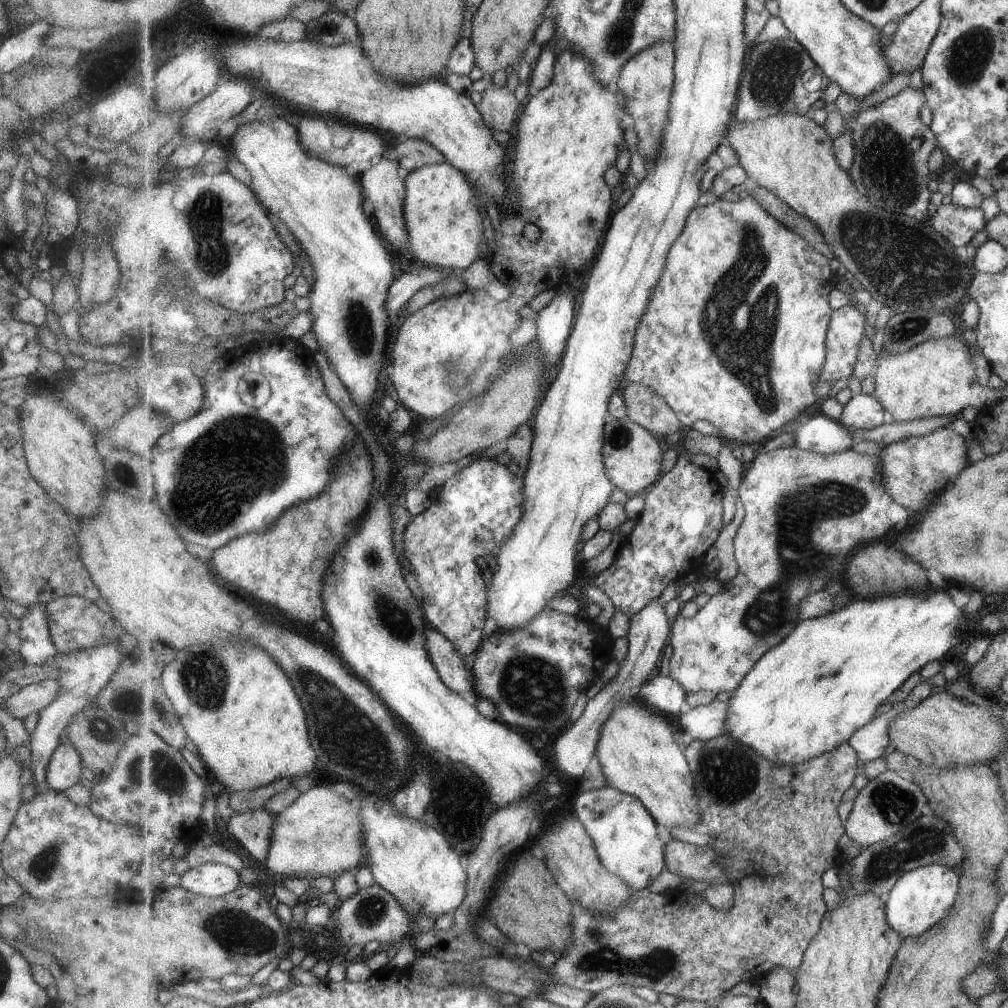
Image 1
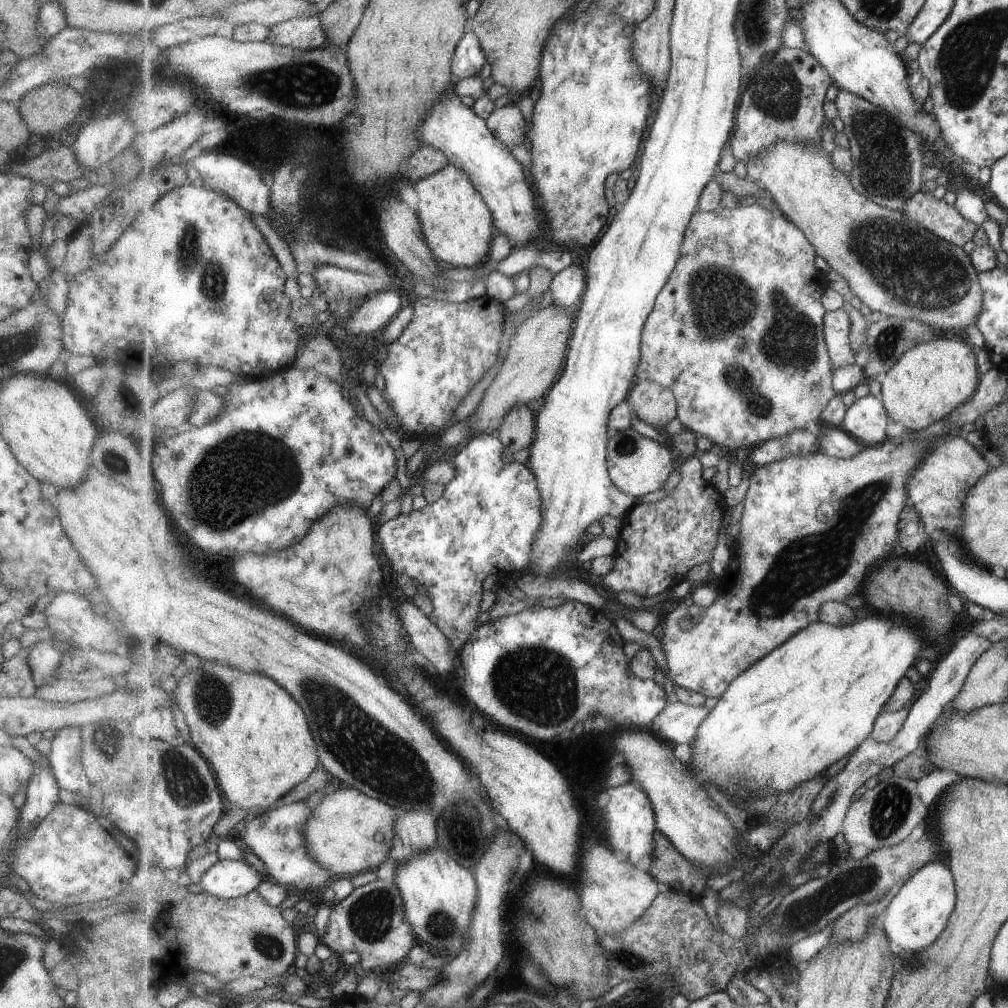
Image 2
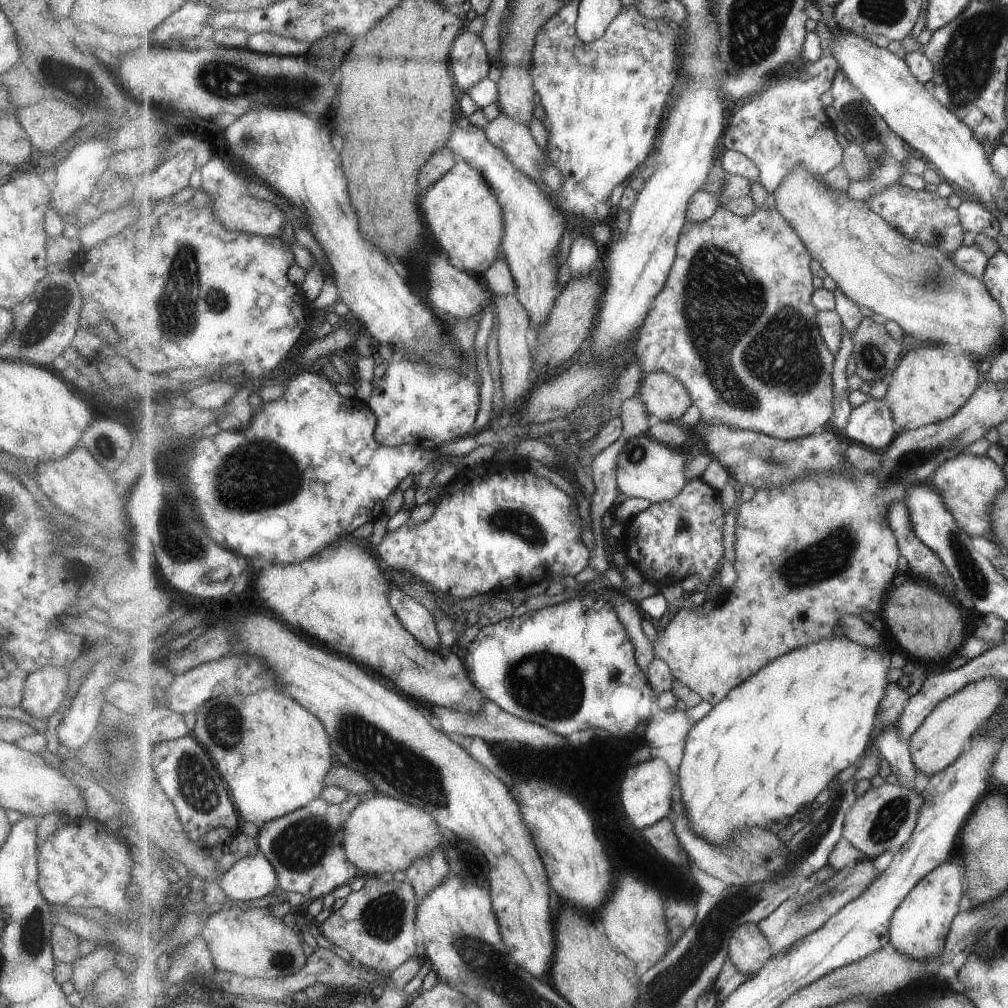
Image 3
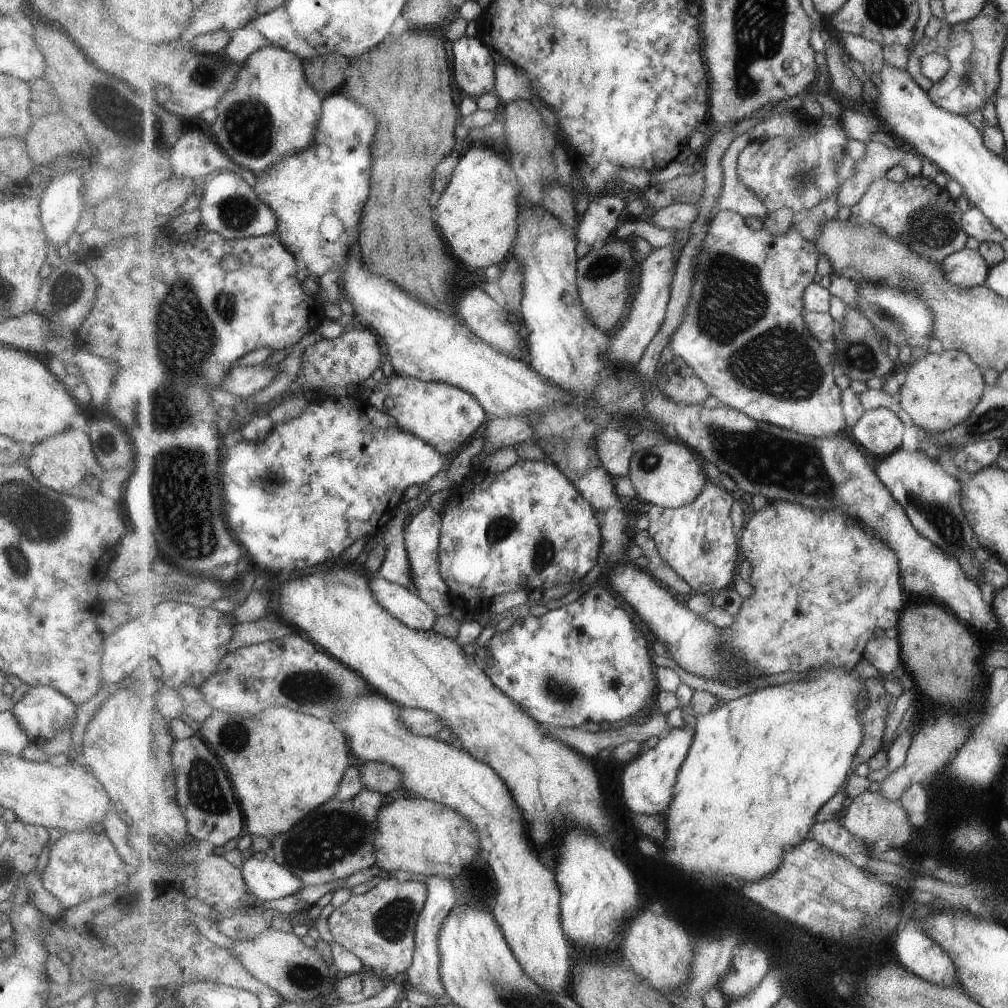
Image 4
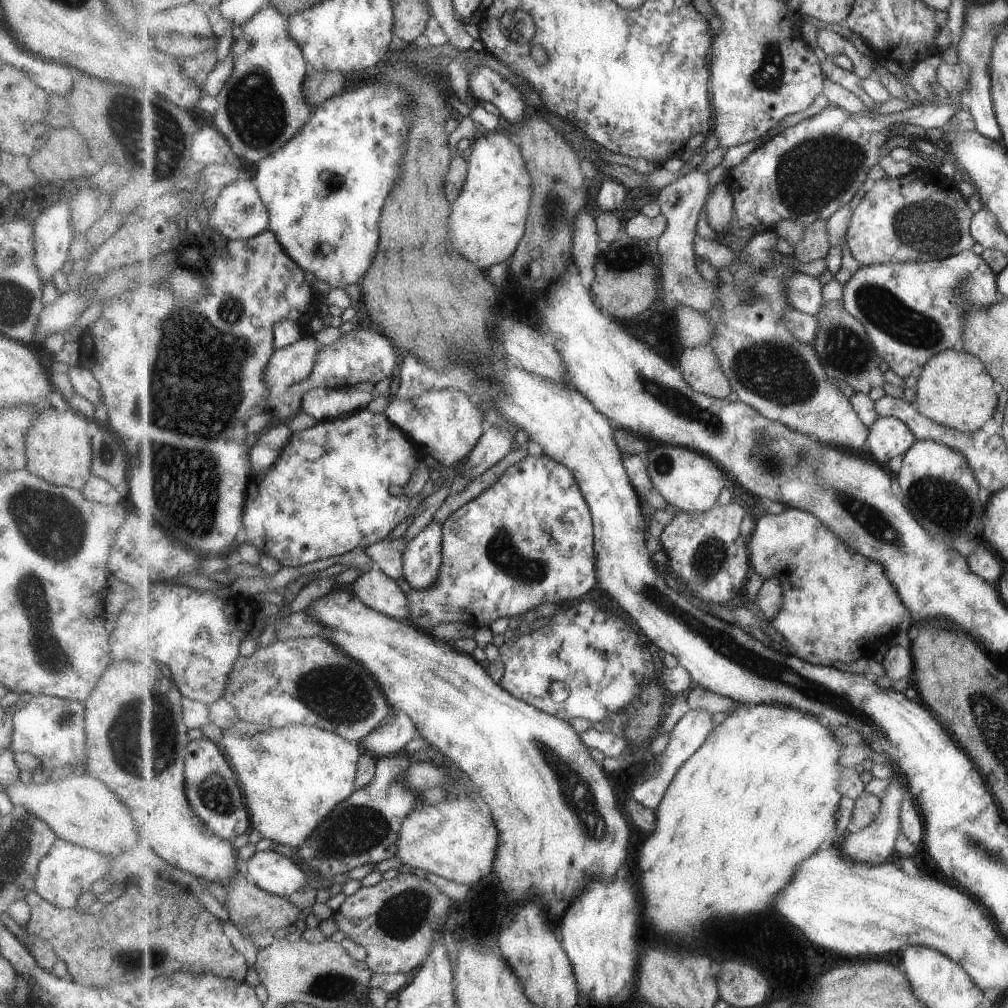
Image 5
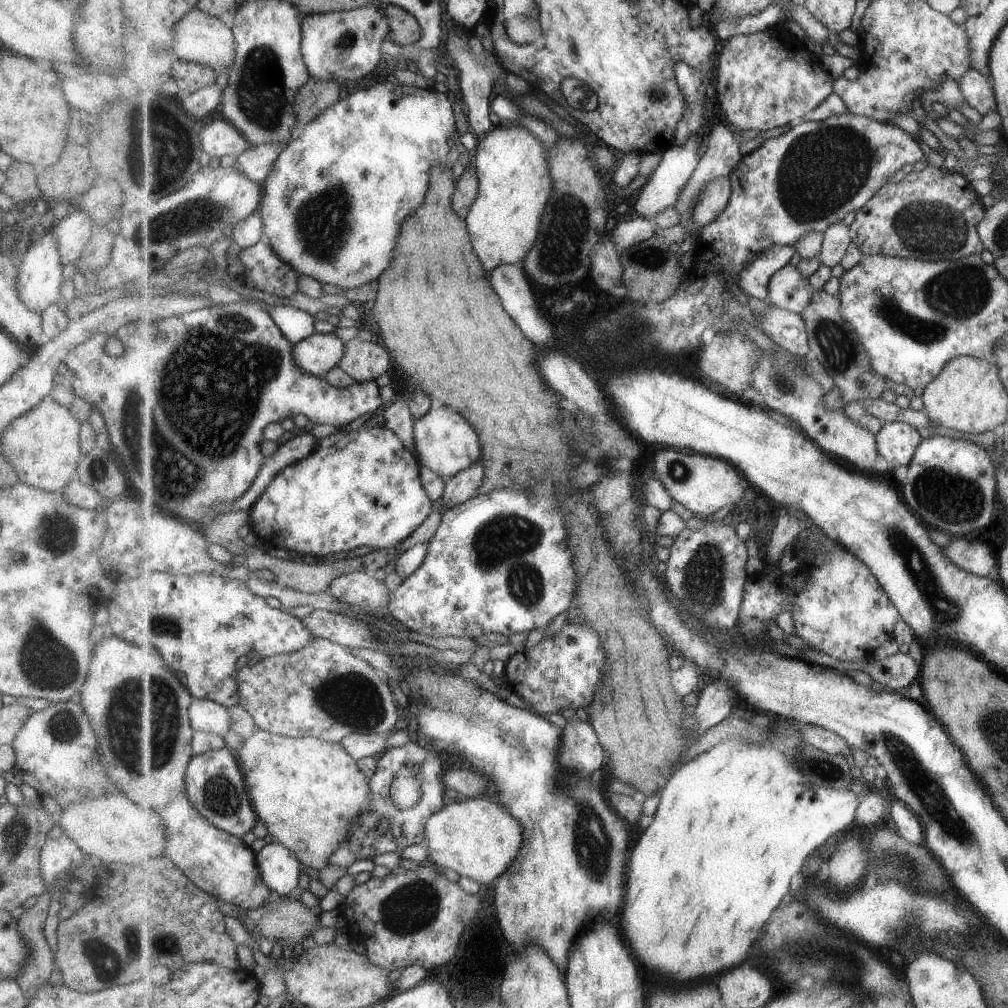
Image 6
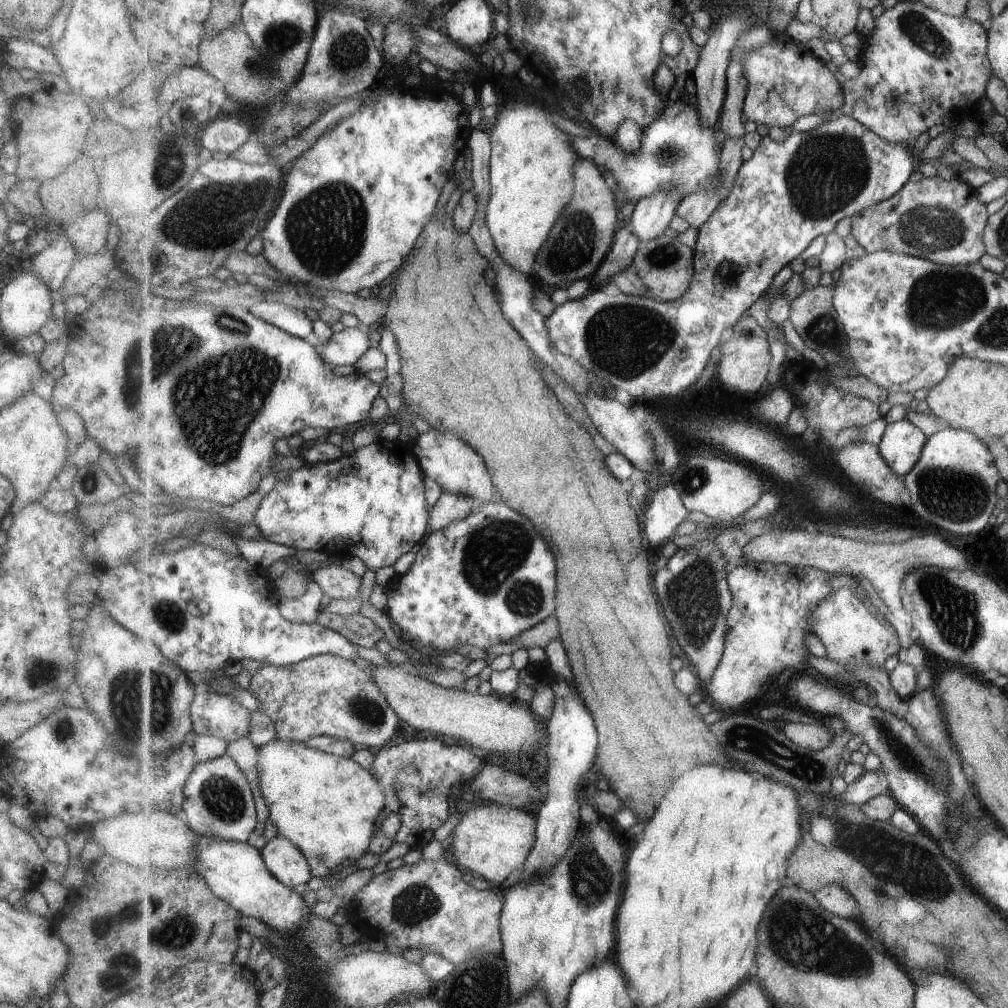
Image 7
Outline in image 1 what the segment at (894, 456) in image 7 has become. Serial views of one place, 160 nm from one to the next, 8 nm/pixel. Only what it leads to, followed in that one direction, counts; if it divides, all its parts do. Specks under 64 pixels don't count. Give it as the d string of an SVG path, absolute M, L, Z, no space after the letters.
M860 393L844 406L840 423L856 430L868 430L885 423L886 408L874 396Z

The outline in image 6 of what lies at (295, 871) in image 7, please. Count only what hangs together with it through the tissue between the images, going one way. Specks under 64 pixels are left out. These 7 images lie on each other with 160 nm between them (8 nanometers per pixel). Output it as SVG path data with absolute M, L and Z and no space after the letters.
M273 841L257 852L256 857L263 880L276 896L297 891L302 862L289 847Z

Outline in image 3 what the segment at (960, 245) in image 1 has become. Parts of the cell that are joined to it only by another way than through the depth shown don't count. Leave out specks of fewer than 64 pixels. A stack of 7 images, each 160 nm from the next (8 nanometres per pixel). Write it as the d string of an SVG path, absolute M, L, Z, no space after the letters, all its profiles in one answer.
M897 184L890 186L889 189L883 189L878 195L866 198L865 202L878 215L891 223L891 226L925 246L939 247L949 254L963 246L963 234L966 230L962 225L959 209L947 205L946 198L941 198L936 192L925 189L914 190Z

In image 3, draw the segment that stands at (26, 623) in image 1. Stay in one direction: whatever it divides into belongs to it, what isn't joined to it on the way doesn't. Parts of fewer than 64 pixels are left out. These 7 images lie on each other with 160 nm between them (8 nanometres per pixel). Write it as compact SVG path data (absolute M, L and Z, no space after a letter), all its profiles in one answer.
M45 665L29 673L23 681L19 708L43 721L47 720L66 696L69 665Z

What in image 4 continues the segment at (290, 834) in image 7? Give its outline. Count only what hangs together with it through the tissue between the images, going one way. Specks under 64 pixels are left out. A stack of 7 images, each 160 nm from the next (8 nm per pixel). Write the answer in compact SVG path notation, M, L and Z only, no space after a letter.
M273 707L257 715L215 712L201 724L200 736L227 764L234 793L244 814L246 832L253 836L263 836L269 842L289 832L308 814L335 799L345 773L360 762L351 752L345 734L333 721L317 720L311 715L305 716L287 708Z

